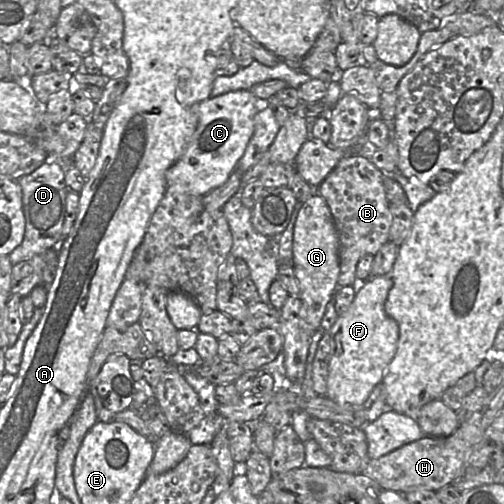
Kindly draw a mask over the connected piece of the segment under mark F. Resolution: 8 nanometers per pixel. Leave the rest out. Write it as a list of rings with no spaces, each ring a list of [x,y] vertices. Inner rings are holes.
[[[389,274],[355,281],[355,297],[348,310],[330,329],[331,359],[326,396],[339,405],[363,406],[374,387],[381,383],[399,339],[398,323],[385,311],[393,280]]]

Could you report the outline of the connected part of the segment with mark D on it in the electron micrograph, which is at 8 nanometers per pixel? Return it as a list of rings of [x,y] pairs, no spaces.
[[[44,162],[32,173],[19,178],[17,181],[22,190],[22,208],[25,217],[24,237],[9,255],[12,265],[30,259],[36,254],[48,249],[56,248],[59,253],[59,245],[65,238],[62,237],[62,227],[66,214],[66,196],[68,187],[65,183],[65,171],[59,163]]]

